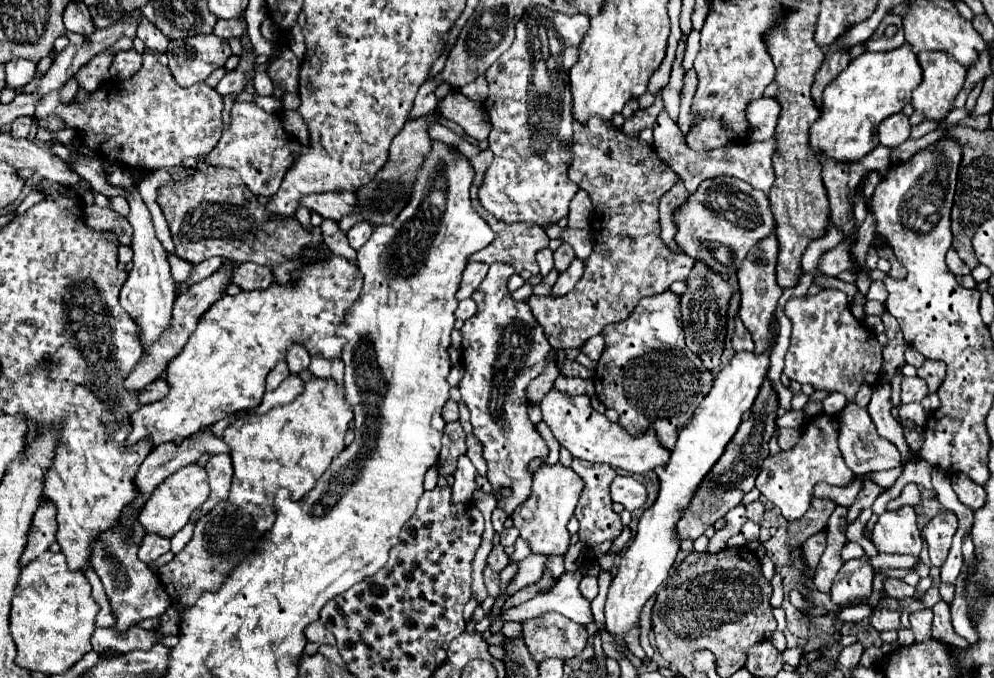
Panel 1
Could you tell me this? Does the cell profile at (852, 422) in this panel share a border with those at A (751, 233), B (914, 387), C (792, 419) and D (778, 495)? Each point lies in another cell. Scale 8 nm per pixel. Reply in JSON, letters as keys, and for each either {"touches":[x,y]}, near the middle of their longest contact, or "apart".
{"A":"apart","B":"apart","C":"apart","D":{"touches":[840,449]}}

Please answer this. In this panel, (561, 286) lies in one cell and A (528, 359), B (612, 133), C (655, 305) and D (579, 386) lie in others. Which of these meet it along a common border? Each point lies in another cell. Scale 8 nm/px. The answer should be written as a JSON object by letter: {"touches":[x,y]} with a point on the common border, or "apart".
{"A":"apart","B":{"touches":[574,284]},"C":"apart","D":"apart"}

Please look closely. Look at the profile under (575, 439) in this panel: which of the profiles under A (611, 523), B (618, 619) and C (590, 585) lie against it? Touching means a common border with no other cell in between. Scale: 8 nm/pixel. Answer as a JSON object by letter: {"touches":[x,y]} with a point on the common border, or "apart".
{"A":{"touches":[594,461]},"B":{"touches":[666,464]},"C":"apart"}

